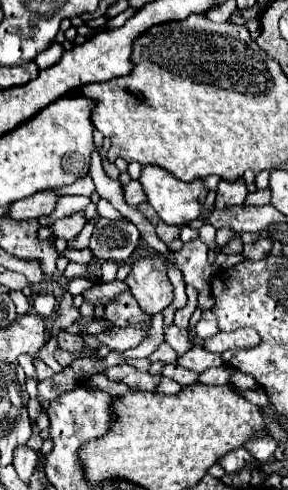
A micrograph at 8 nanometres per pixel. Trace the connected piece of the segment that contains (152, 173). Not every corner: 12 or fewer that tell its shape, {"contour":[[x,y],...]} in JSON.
{"contour":[[157,165],[139,183],[169,225],[197,219],[203,183],[183,183]]}

